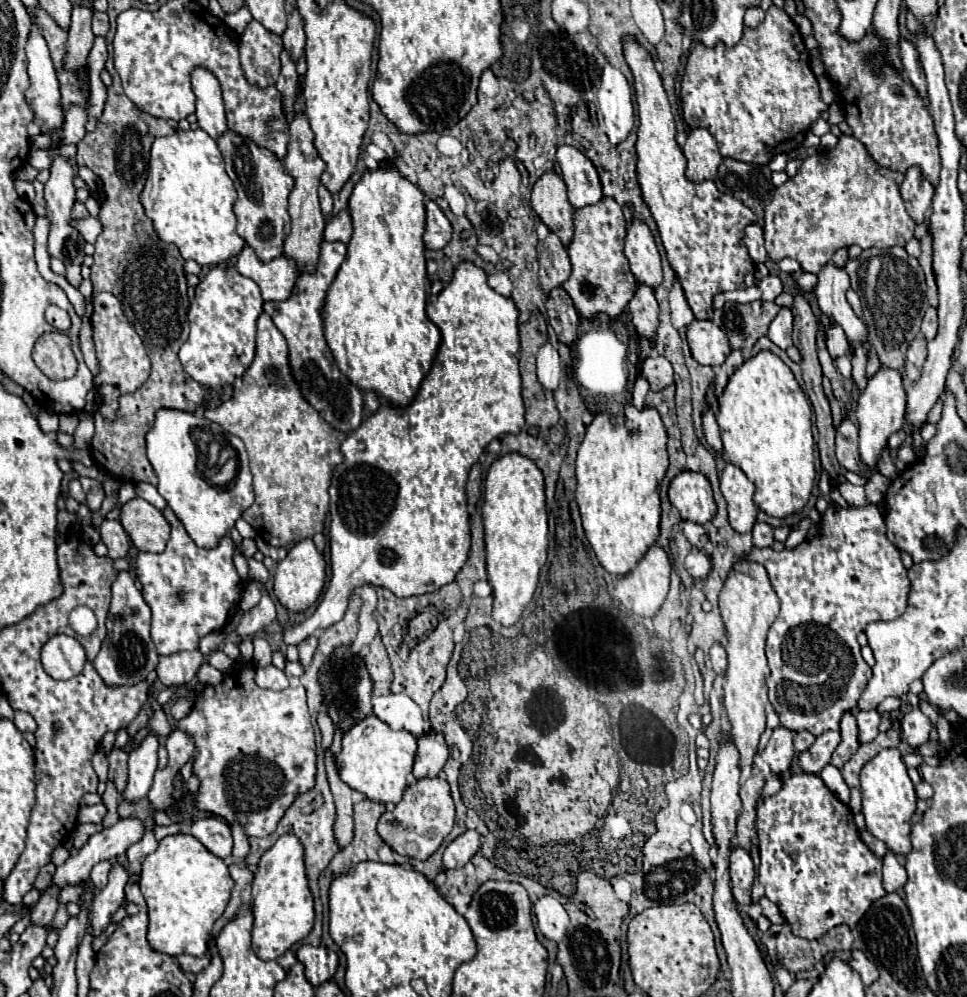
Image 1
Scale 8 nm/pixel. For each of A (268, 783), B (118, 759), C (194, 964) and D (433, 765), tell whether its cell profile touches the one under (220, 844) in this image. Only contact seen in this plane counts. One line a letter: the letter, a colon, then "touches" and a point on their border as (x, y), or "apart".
A: touches (222, 818)
B: apart
C: apart
D: apart

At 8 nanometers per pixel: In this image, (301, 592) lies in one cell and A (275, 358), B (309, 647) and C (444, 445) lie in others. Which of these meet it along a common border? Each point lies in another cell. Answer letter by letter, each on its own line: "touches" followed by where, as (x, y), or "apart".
A: touches (300, 540)
B: apart
C: touches (328, 574)

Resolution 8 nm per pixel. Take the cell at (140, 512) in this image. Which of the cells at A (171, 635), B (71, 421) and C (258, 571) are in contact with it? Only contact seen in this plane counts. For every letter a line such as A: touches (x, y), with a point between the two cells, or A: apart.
A: touches (167, 540)
B: apart
C: apart

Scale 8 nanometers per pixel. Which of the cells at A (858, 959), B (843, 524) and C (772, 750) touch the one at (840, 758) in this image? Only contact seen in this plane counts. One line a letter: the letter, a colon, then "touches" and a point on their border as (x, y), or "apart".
A: apart
B: touches (842, 715)
C: apart

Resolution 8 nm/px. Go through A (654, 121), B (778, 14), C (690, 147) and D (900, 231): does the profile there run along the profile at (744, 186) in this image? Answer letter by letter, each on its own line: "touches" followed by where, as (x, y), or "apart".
A: touches (735, 198)
B: touches (745, 160)
C: touches (717, 168)
D: touches (766, 206)

